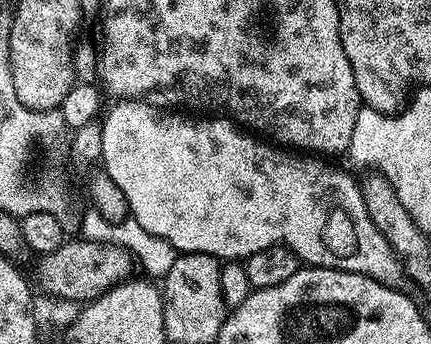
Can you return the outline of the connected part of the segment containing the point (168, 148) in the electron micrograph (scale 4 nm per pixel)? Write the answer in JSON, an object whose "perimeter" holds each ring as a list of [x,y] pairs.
{"perimeter":[[[124,98],[121,99],[119,102],[113,103],[116,105],[114,105],[113,108],[109,110],[108,117],[104,116],[102,120],[104,129],[102,130],[102,152],[100,156],[103,171],[108,173],[108,176],[118,186],[118,190],[122,190],[122,194],[124,195],[124,197],[126,198],[126,202],[128,203],[128,211],[130,213],[131,219],[136,220],[138,222],[138,226],[142,226],[142,230],[146,230],[150,234],[154,234],[158,238],[162,238],[166,243],[170,245],[171,248],[173,248],[173,250],[180,254],[186,252],[197,252],[198,254],[210,254],[211,256],[216,257],[216,259],[221,262],[225,260],[238,260],[243,262],[247,260],[249,256],[258,254],[262,250],[266,250],[267,248],[275,248],[277,246],[283,246],[285,248],[289,248],[290,251],[295,254],[297,261],[303,262],[305,265],[311,266],[313,268],[337,268],[338,270],[342,270],[343,272],[357,272],[358,274],[362,274],[363,276],[369,276],[370,278],[374,278],[378,281],[378,283],[385,284],[387,288],[400,288],[401,285],[403,285],[403,280],[406,280],[406,269],[404,266],[404,262],[400,259],[399,256],[396,255],[396,251],[390,246],[390,242],[386,242],[386,238],[378,230],[378,226],[374,226],[374,222],[370,222],[370,218],[368,217],[368,211],[366,210],[366,206],[364,205],[364,199],[362,198],[362,194],[360,193],[359,183],[357,183],[355,179],[352,181],[346,173],[339,172],[339,170],[336,169],[334,165],[332,165],[332,162],[325,162],[323,159],[317,158],[315,155],[312,154],[297,154],[295,151],[285,150],[283,147],[277,146],[275,143],[265,142],[263,139],[257,138],[255,135],[249,134],[247,131],[241,130],[239,127],[237,127],[235,123],[233,123],[233,121],[227,118],[192,118],[196,120],[187,120],[186,117],[175,116],[175,114],[172,112],[159,112],[159,110],[156,109],[154,105],[148,103],[152,102],[145,102],[143,99],[140,98]]]}

